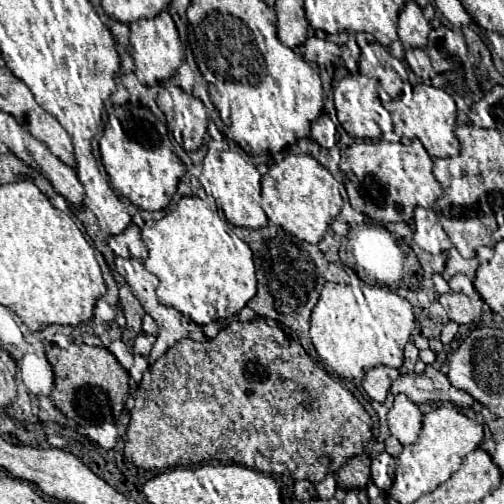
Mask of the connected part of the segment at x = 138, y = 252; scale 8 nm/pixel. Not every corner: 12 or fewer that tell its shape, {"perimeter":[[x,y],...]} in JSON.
{"perimeter":[[134,223],[124,233],[108,237],[120,257],[144,261],[148,249]]}

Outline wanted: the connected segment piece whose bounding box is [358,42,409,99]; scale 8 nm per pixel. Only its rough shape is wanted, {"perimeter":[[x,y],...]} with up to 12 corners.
{"perimeter":[[376,42],[361,49],[362,75],[380,79],[392,99],[409,74],[404,62]]}

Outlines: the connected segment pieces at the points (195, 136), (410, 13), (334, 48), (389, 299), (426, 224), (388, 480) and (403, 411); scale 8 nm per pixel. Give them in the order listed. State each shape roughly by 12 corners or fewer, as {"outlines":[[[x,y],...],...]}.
{"outlines":[[[176,85],[158,93],[174,139],[186,151],[204,141],[202,101]],[[416,1],[398,15],[398,35],[406,49],[424,49],[430,23]],[[308,37],[306,59],[324,67],[340,57],[336,43]],[[326,283],[310,339],[326,367],[400,369],[412,305],[386,287]],[[416,207],[414,243],[428,253],[452,247],[432,209]],[[388,453],[372,457],[372,481],[390,491],[396,461]],[[406,395],[388,411],[390,433],[412,445],[422,429],[422,413]]]}

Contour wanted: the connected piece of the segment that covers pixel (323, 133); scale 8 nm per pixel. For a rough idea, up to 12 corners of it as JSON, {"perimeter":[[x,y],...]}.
{"perimeter":[[324,113],[312,123],[312,139],[332,149],[336,125]]}

